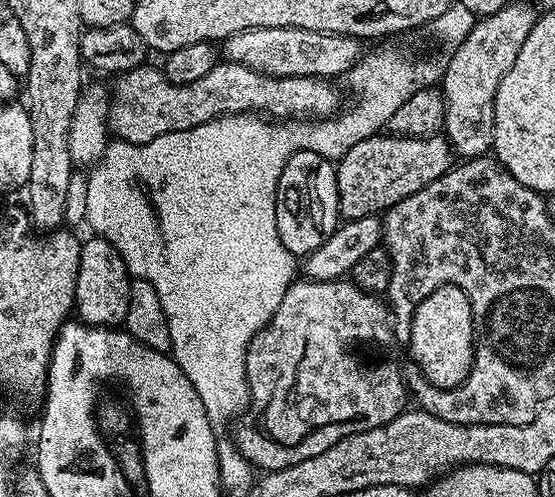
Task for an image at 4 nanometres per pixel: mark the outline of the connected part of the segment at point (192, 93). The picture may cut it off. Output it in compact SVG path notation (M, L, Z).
M218 62L205 74L203 78L197 78L189 84L175 84L164 76L159 67L148 68L141 66L131 68L119 77L120 80L120 104L111 105L108 116L108 127L111 135L118 140L125 140L131 144L145 144L154 142L167 132L178 130L190 130L194 126L209 124L210 121L220 116L229 116L239 112L253 112L263 114L277 121L291 120L293 118L331 118L341 111L340 92L335 88L333 81L328 78L314 76L267 76L261 72L255 72L244 64L231 62Z

